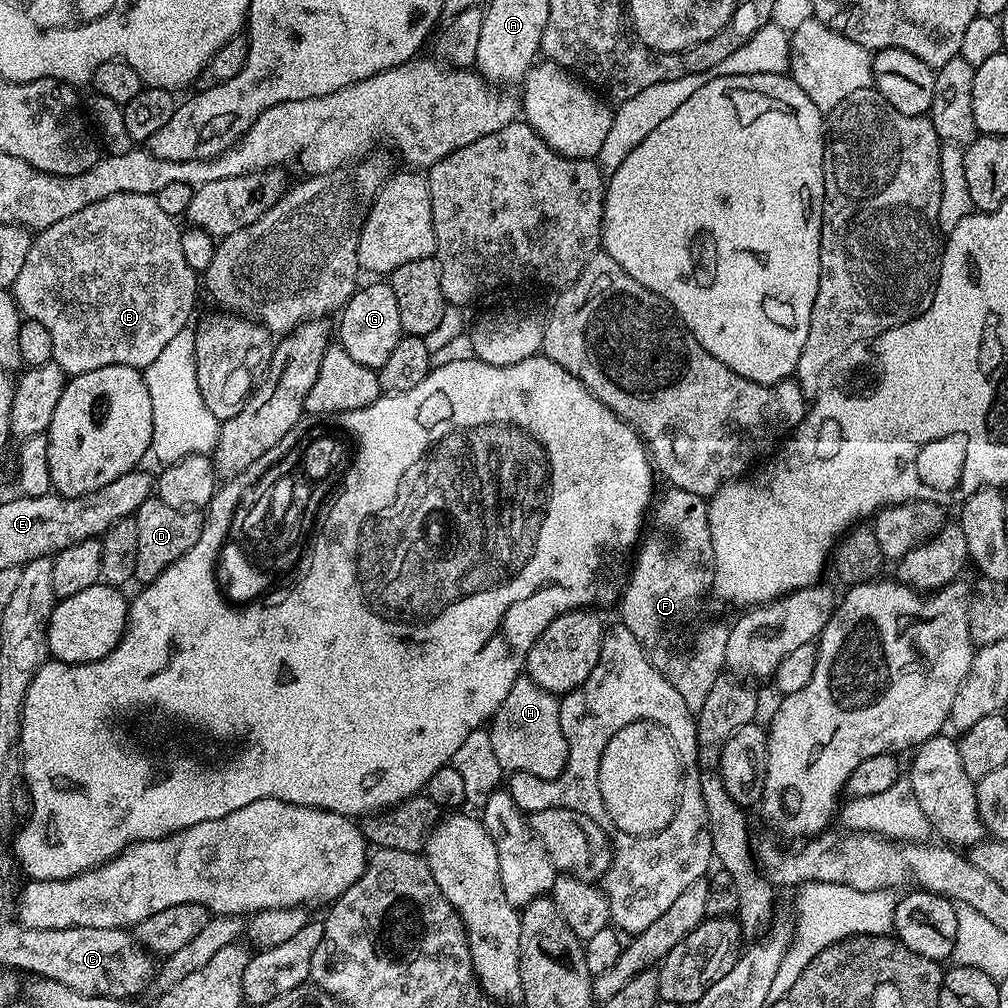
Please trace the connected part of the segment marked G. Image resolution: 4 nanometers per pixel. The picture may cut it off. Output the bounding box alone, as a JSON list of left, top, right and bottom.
[338,283,402,370]

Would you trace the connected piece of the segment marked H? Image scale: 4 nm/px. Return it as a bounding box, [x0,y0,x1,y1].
[486,674,568,780]

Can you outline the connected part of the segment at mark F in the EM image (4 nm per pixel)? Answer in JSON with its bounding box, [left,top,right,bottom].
[618,486,729,714]

